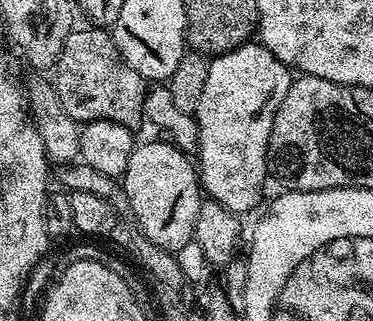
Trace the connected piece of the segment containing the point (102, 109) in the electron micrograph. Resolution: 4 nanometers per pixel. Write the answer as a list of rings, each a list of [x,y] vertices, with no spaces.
[[[99,26],[86,27],[76,27],[68,34],[53,69],[53,89],[60,106],[69,118],[78,122],[108,120],[134,129],[135,123],[144,119],[143,103],[147,97],[148,81],[123,61],[110,31]]]

